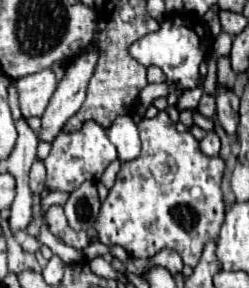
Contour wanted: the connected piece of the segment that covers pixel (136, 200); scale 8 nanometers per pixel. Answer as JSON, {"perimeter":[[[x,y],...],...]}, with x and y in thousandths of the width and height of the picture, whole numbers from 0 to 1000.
{"perimeter":[[[643,385],[618,413],[554,427],[570,531],[538,559],[490,566],[466,635],[442,656],[378,802],[418,851],[490,851],[522,892],[618,892],[643,865],[699,865],[731,906],[779,927],[803,906],[827,837],[867,830],[892,753],[892,594],[884,545],[827,545],[795,490],[755,462],[715,462],[683,406]]]}

